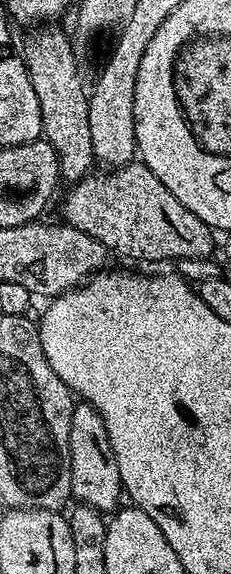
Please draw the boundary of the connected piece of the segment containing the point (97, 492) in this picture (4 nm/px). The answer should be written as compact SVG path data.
M87 402L77 403L70 418L70 486L73 501L83 502L90 508L99 508L104 514L111 513L117 507L122 489L118 462L102 416Z

